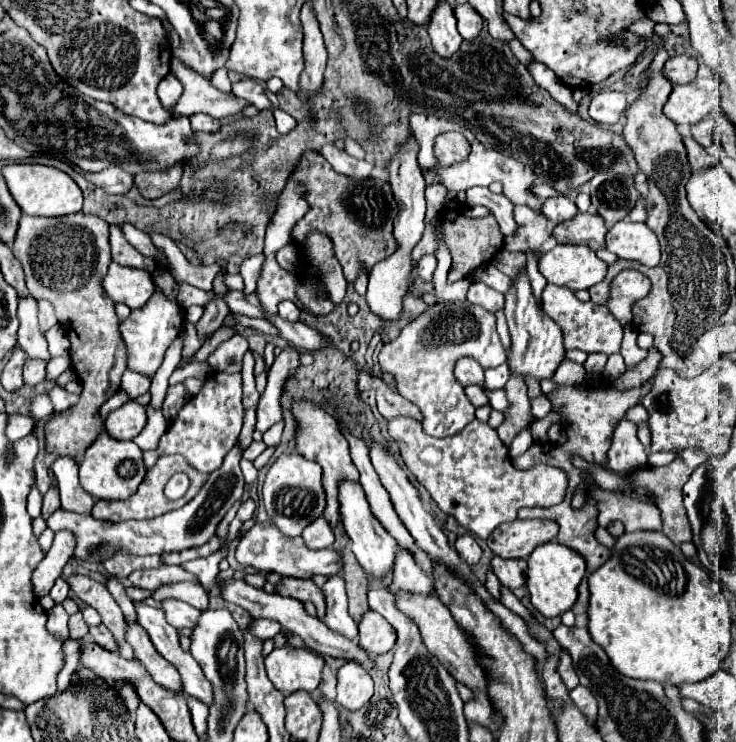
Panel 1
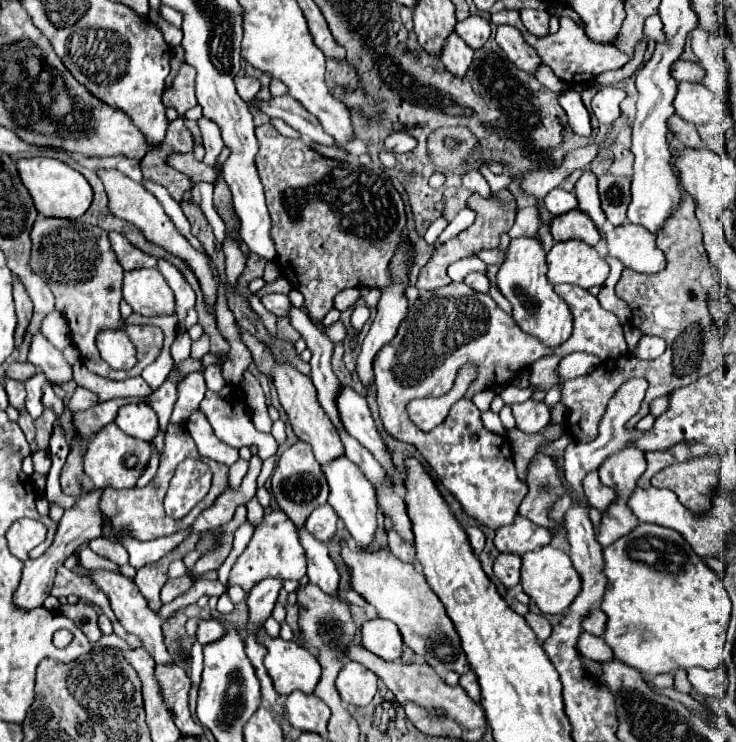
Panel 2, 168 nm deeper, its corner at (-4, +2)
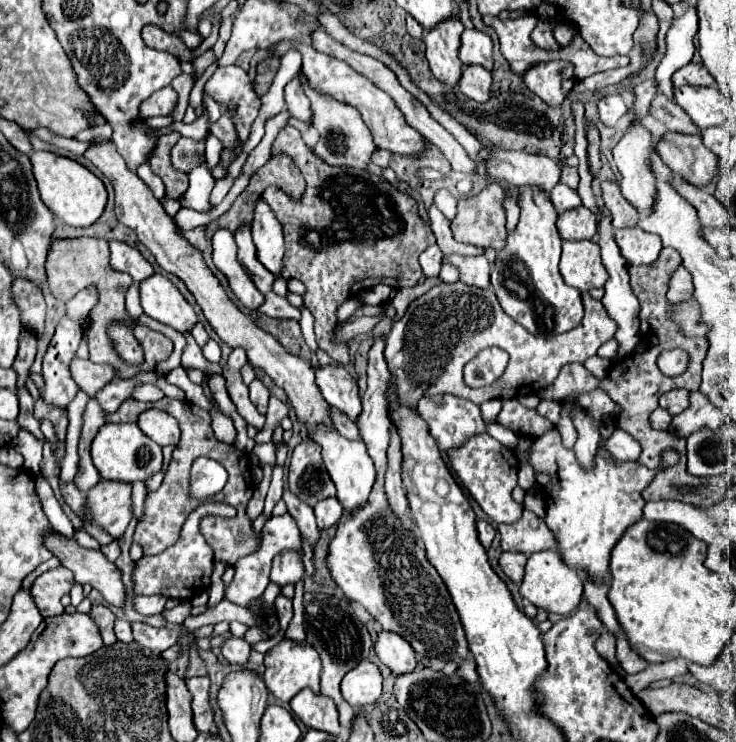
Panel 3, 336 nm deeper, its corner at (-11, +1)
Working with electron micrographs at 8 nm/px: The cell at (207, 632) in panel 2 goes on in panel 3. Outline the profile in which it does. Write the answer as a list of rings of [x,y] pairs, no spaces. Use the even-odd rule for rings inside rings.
[[[229,638],[221,646],[221,654],[229,660],[231,666],[247,668],[247,662],[249,662],[249,656],[251,656],[251,646],[241,638]]]

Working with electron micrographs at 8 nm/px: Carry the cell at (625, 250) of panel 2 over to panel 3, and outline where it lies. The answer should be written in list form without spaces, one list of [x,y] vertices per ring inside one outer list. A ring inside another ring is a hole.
[[[621,228],[615,232],[615,242],[621,250],[621,256],[629,264],[651,264],[659,258],[661,238],[657,234],[643,232],[641,228]]]

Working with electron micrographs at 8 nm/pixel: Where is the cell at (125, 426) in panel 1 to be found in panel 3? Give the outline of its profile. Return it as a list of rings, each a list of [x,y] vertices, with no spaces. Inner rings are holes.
[[[155,408],[145,410],[139,416],[137,424],[159,446],[177,446],[177,442],[181,438],[181,430],[179,430],[177,420],[163,410],[155,410]]]

